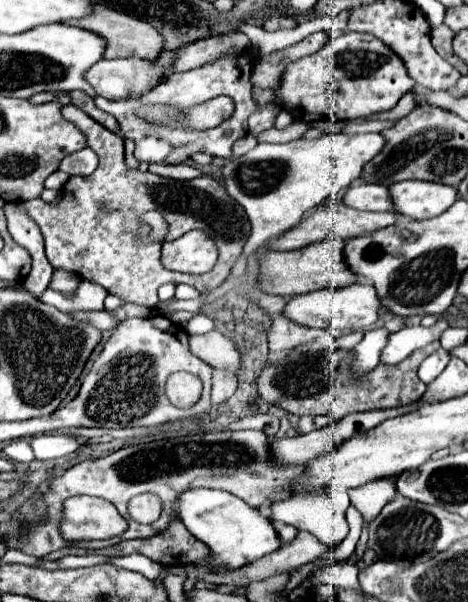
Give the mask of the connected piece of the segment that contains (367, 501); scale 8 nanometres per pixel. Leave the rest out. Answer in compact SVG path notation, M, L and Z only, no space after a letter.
M374 481L370 485L364 485L358 491L352 491L350 501L368 521L370 517L374 517L382 511L386 501L390 501L390 497L394 497L394 491L396 489L390 481Z

